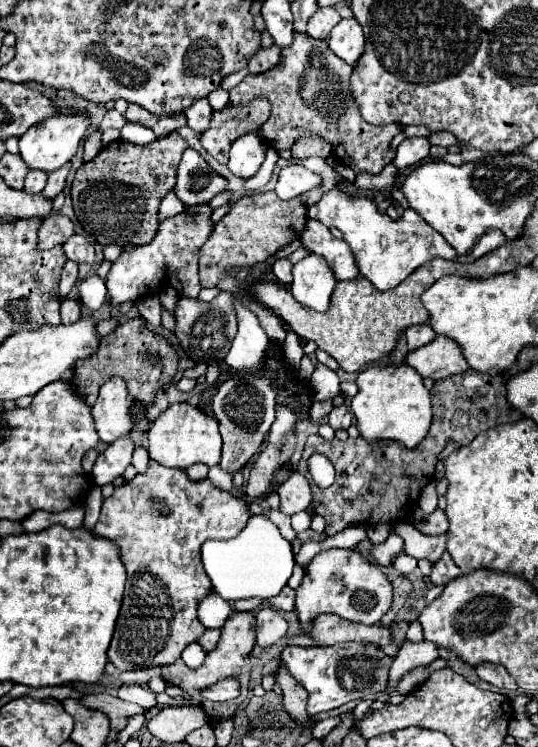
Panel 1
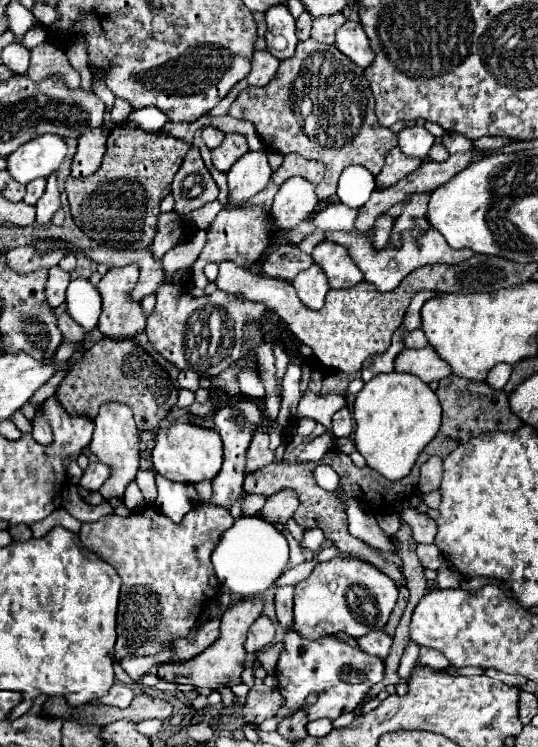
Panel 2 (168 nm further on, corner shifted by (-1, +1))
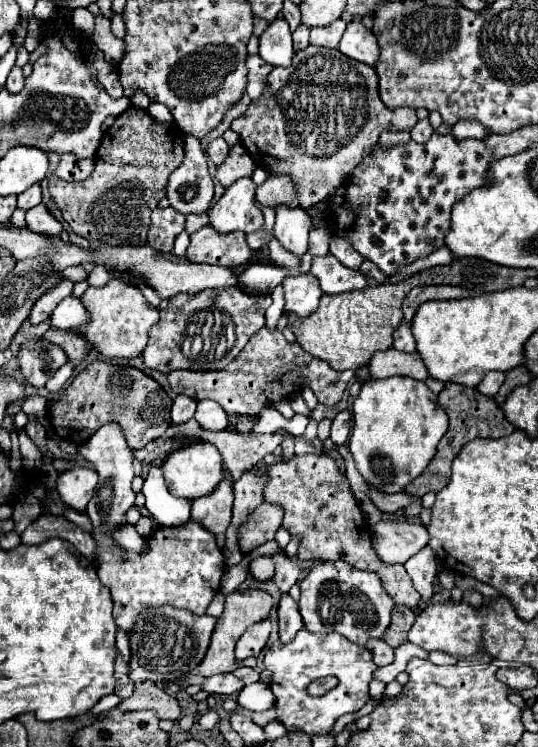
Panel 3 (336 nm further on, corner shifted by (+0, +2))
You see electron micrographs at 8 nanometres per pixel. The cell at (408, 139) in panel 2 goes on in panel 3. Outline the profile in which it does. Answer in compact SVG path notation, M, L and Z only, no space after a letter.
M423 119L423 121L417 121L417 125L411 129L411 139L417 141L417 143L425 143L433 133L433 127L429 125L429 119Z

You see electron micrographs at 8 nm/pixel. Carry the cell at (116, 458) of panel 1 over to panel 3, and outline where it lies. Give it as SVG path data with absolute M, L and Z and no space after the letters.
M73 467L59 475L57 493L67 507L83 513L89 499L93 497L95 485L97 485L97 473L93 469Z

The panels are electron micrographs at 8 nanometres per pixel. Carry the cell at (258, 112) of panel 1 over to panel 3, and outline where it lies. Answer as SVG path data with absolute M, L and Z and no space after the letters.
M239 143L231 149L229 159L221 167L217 167L217 179L223 187L229 187L241 177L251 177L255 167L257 167L257 163L251 159L251 155L247 155L245 147L241 147L241 143Z

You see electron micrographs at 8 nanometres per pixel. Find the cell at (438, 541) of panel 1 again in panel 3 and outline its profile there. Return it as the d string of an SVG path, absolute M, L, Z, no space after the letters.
M429 545L425 549L421 549L417 555L413 555L405 563L405 569L407 569L417 593L421 595L421 601L425 605L429 605L429 601L435 593L435 575L437 575L437 555L433 553L433 549Z

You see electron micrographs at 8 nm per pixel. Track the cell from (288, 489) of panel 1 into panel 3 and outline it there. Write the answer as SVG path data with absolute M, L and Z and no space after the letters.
M261 503L249 519L239 527L239 549L241 553L251 553L259 545L271 541L275 531L281 527L281 507L271 503Z

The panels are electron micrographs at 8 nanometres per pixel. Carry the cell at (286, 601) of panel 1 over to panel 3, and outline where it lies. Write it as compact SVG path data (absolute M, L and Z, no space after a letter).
M283 593L279 603L279 639L281 643L289 643L299 629L303 629L303 619L299 615L297 603L291 599L291 595Z

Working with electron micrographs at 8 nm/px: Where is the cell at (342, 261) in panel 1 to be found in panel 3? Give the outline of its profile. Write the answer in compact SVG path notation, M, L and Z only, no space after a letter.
M333 255L313 257L311 273L319 279L321 291L327 295L355 291L355 289L363 289L367 285L367 279L359 271L347 269Z

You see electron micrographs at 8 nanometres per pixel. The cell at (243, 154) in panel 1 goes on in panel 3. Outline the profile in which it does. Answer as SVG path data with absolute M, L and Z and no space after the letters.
M239 179L237 183L233 183L233 187L227 187L219 203L209 209L209 225L221 235L233 231L243 231L243 233L259 231L263 225L263 215L255 203L255 183L251 179Z

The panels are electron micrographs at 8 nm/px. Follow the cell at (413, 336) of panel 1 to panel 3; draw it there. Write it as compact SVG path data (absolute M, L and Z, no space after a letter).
M401 323L395 333L393 333L393 347L397 351L403 351L403 353L413 353L415 351L415 339L411 335L411 327L407 323Z

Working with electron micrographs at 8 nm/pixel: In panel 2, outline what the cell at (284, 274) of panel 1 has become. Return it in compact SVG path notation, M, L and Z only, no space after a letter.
M278 246L278 250L270 254L268 262L262 268L266 276L292 282L294 276L306 270L310 264L312 264L312 256L304 254L298 246Z

